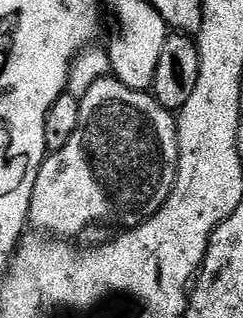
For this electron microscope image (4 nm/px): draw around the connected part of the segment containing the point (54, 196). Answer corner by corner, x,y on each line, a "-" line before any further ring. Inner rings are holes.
105,78
103,80
99,80
98,82
94,82
94,86
90,86
90,90
86,95
79,97
80,101
80,125
78,126
78,130
74,130
74,135
70,137
70,142
66,142
66,146
62,146
61,148
55,149
51,154
45,155
44,165
38,170
38,182
34,182
34,190
32,191
32,201
30,202
30,210
28,211
28,219
34,225
37,224
39,231
41,233
47,234
50,237
55,238
76,238
82,230
86,230
87,227
92,225
103,225
107,222
109,225
115,226
114,224
121,224
121,229
129,230
133,228
137,228
139,224
142,222
146,222
150,219
153,214
163,206
166,202
166,198
172,192
172,187
174,186
174,182
176,181
176,167
178,166
178,162
180,161
180,147
178,146
178,134
176,133
176,122
177,117
173,115
169,109
163,108
156,101
155,96
149,94
148,92
139,92
138,90
130,90
130,86
126,86
122,81
115,78

